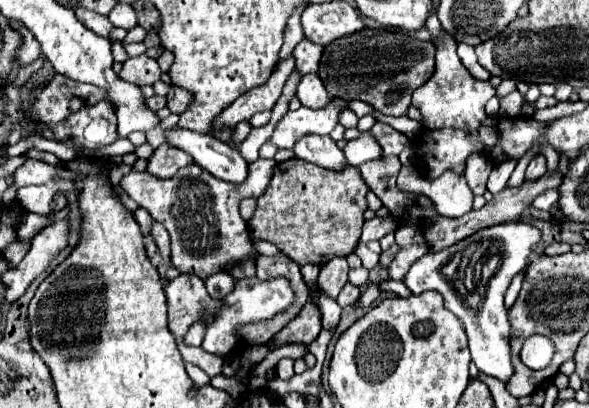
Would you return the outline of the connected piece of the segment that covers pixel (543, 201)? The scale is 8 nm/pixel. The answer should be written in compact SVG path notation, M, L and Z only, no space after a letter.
M547 190L547 192L539 194L539 196L533 200L533 206L535 206L535 208L541 208L541 210L549 210L549 208L557 202L557 196L559 196L557 190Z

